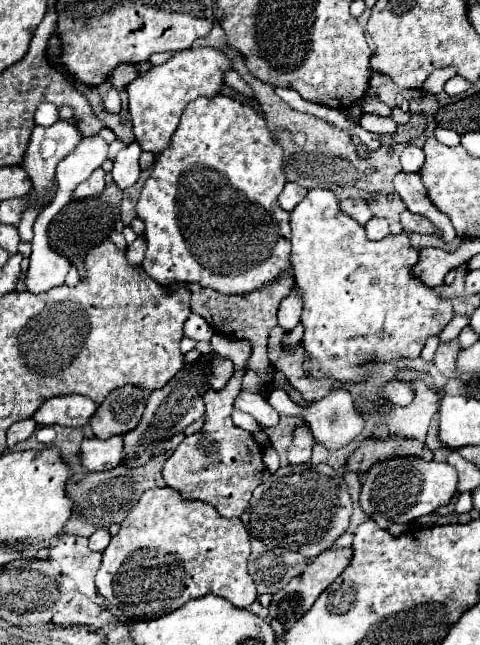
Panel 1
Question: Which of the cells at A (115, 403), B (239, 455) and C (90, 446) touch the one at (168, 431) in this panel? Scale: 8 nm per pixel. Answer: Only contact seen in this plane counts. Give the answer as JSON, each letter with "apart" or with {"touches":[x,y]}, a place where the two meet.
{"A":{"touches":[139,420]},"B":{"touches":[203,402]},"C":{"touches":[123,448]}}

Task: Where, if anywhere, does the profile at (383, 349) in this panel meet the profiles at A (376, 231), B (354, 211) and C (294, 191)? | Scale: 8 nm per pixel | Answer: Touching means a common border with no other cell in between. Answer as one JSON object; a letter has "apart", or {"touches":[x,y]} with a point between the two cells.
{"A":{"touches":[372,239]},"B":{"touches":[349,216]},"C":{"touches":[300,201]}}

